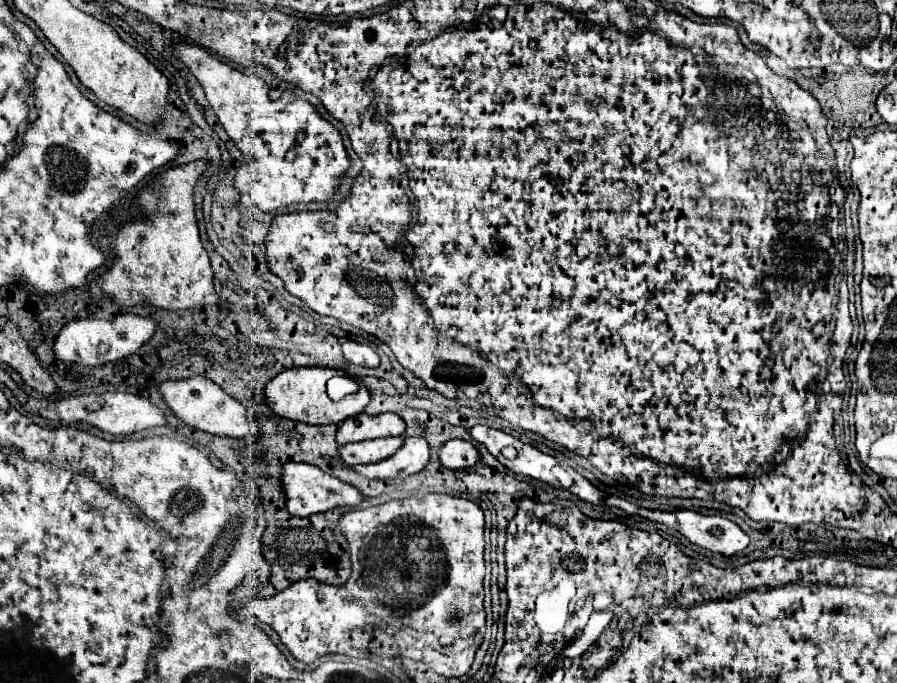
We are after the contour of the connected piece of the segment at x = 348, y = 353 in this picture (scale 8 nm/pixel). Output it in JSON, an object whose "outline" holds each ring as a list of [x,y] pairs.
{"outline":[[[346,341],[342,345],[342,349],[344,349],[344,357],[354,365],[362,365],[362,367],[378,367],[380,365],[378,353],[368,345],[362,345],[356,341]]]}

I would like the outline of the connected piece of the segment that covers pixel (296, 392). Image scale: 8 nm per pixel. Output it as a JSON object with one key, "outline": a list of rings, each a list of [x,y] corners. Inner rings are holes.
{"outline":[[[292,367],[284,369],[276,377],[268,379],[264,387],[264,401],[266,405],[278,415],[292,421],[308,423],[308,425],[328,425],[328,423],[342,423],[344,419],[356,415],[358,407],[342,405],[340,401],[332,401],[326,395],[326,381],[334,375],[344,375],[342,371],[328,369],[328,367]]]}

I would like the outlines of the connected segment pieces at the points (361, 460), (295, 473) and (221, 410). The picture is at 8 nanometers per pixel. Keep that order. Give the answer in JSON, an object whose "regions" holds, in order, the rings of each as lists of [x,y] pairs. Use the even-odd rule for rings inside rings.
{"regions":[[[[380,437],[376,441],[358,441],[356,445],[338,445],[338,453],[346,465],[354,467],[382,461],[396,453],[402,443],[404,437]]],[[[294,461],[284,463],[280,469],[280,479],[282,479],[284,497],[286,497],[286,509],[290,515],[296,515],[296,517],[310,517],[314,513],[326,513],[328,509],[334,509],[334,507],[346,507],[346,505],[354,507],[362,501],[362,495],[356,487],[308,463],[294,463]]],[[[190,377],[190,379],[180,379],[180,381],[164,381],[158,385],[158,391],[166,405],[172,409],[172,413],[186,425],[206,431],[212,435],[224,435],[224,437],[248,437],[248,435],[258,435],[260,425],[258,421],[250,419],[246,415],[246,407],[224,393],[214,381],[208,381],[206,377]]]]}

